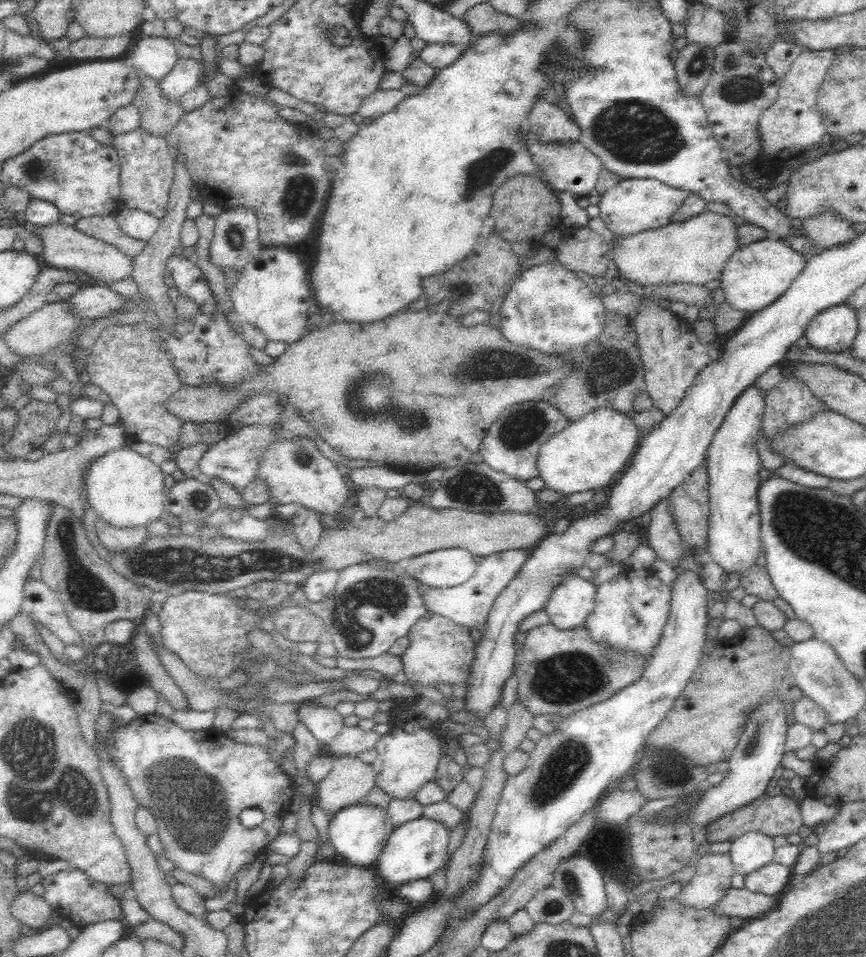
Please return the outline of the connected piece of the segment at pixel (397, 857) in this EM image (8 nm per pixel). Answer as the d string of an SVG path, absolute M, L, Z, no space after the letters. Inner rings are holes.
M424 816L395 827L376 859L376 872L384 892L393 895L402 883L428 878L434 874L443 865L448 850L448 837L448 827Z

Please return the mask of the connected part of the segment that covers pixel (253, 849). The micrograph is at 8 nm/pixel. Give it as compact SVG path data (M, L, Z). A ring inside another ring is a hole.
M143 714L138 715L136 718L132 718L131 722L127 725L119 724L118 728L111 734L113 740L113 752L118 760L119 767L122 770L122 774L127 779L128 786L131 788L132 794L138 807L143 806L152 811L155 820L157 821L157 835L160 842L165 846L163 848L163 855L175 864L175 868L190 872L190 874L197 874L206 880L209 880L215 886L219 886L219 894L222 895L228 890L228 884L232 882L232 878L242 872L243 869L258 856L263 854L266 850L266 846L271 840L274 840L280 834L280 828L282 828L284 817L290 813L290 805L292 804L292 796L295 794L295 784L293 778L288 776L282 769L282 760L284 755L288 752L294 754L296 739L293 733L282 733L278 730L278 736L276 741L269 742L269 750L260 747L259 744L242 744L228 738L222 731L216 730L214 727L204 729L201 731L184 730L180 728L170 718L163 717L162 715ZM244 808L261 808L264 813L264 819L258 826L254 828L247 828L240 822L239 814Z

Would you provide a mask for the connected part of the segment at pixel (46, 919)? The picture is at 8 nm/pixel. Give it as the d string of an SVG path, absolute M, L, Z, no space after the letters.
M31 890L16 896L11 914L30 932L47 928L57 920L55 911L46 903L46 900L34 895Z

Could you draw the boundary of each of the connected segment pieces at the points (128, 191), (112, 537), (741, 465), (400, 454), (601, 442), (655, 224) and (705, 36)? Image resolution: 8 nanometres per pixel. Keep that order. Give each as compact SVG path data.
M143 128L126 134L109 132L112 147L120 158L120 183L122 206L146 212L162 219L167 212L169 194L175 176L175 162L168 152L167 138L154 136Z
M98 517L95 524L102 546L111 552L124 552L126 548L138 548L144 544L149 534L147 526L128 526L120 528Z
M755 385L744 389L738 398L733 402L730 410L724 418L721 426L709 444L706 452L706 468L709 480L709 507L708 518L708 542L707 552L710 553L712 561L722 567L723 572L729 574L740 574L741 576L750 572L750 568L756 564L756 559L761 551L761 528L760 509L757 501L757 488L761 481L758 471L762 465L758 458L756 449L756 436L763 422L765 406L765 395Z
M442 301L438 304L429 305L418 312L400 312L394 314L392 318L374 322L374 324L348 324L348 322L332 322L327 323L320 321L315 327L308 330L305 335L290 344L289 347L277 357L274 363L261 368L261 371L252 378L244 379L237 385L230 388L224 388L222 385L212 383L211 385L190 386L182 385L178 392L170 396L166 409L176 415L176 418L184 422L206 423L219 422L227 418L226 414L234 412L238 408L238 402L244 398L250 398L254 394L262 394L262 392L275 392L280 394L280 398L287 404L291 404L294 408L301 410L304 419L309 422L317 435L327 442L338 454L349 458L350 460L372 460L372 462L385 463L388 468L404 472L415 472L416 474L426 474L434 468L447 469L458 464L464 464L471 460L472 454L479 451L479 446L490 426L499 418L504 410L514 406L514 404L522 404L522 402L534 402L534 400L545 400L546 390L556 386L564 376L568 376L570 372L570 363L564 361L555 355L544 355L533 348L525 348L512 344L506 340L500 332L499 328L494 328L490 323L483 322L472 325L471 327L462 327L461 317L452 316L450 309L451 302Z
M611 407L596 408L553 434L540 447L536 461L538 476L544 480L545 488L556 490L563 496L598 490L611 484L627 467L640 438L634 421L626 413Z
M622 179L614 188L600 195L600 218L618 237L629 237L643 230L660 228L671 223L672 216L683 206L690 192L672 188L655 179Z
M692 2L683 20L687 44L701 44L716 48L726 39L724 14L699 2Z

